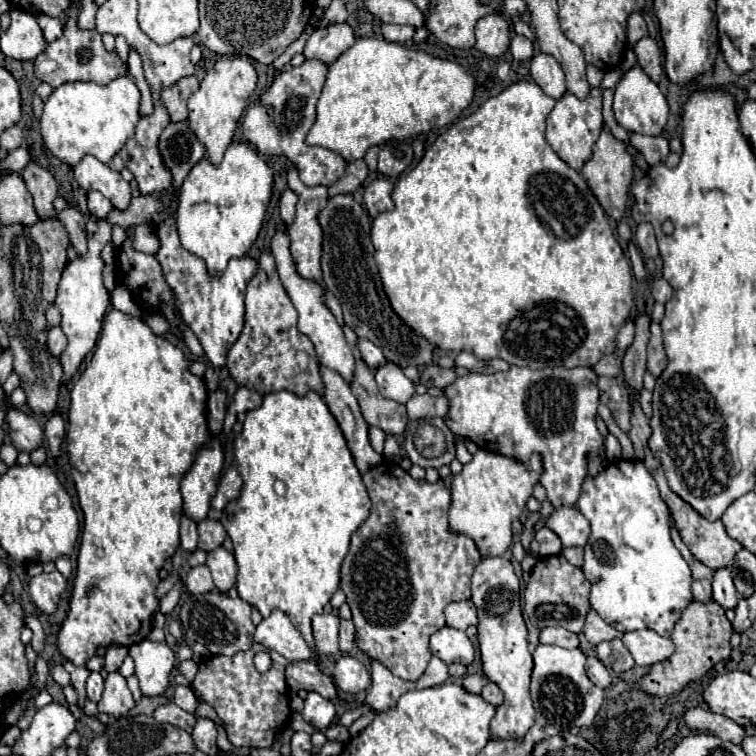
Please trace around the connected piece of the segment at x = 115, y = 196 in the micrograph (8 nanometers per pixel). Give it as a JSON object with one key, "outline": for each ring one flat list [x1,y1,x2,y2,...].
{"outline":[[85,155,73,167,73,175,85,191,93,191,93,189,101,191,113,203,115,209,123,211,129,207,129,201,131,201,129,183,121,177,119,171,109,169,109,165,101,163,93,155]]}

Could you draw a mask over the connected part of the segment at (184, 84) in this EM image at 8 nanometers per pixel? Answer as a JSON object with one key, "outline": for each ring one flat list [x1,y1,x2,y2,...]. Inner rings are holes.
{"outline":[[185,77,179,83,171,85,161,93,161,99,165,101,165,107,169,109,171,121,185,121,187,119,187,99,199,89,197,77]]}

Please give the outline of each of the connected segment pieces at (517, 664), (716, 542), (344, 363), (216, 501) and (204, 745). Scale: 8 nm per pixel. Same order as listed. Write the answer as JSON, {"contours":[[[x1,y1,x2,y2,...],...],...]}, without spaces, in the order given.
{"contours":[[[487,557,483,559,471,583,473,597,471,601,479,613,479,649,483,661,483,673,501,687,505,701,497,707,495,717,491,719,491,739,515,739,523,741,523,735,535,721,535,709,529,695,529,677,533,669,533,659,527,643,527,627,521,615,519,603,519,579,513,571,513,565,505,557]],[[645,443,645,459,643,459,643,463,645,463,647,471,653,475,653,479,657,481,659,491,661,491,661,499,667,503,667,507,669,507,669,511,671,511,671,515,673,515,675,529,679,531,683,543,689,547,689,551,693,553,693,557,699,559,703,565,707,565,707,567,713,569,713,571,723,569,723,567,731,567,731,565,733,565,733,559,735,559,735,555,737,555,737,551,743,549,743,547,741,547,737,541,733,541,733,539,725,533,723,523,721,523,721,521,713,521,713,523,707,521,707,519,705,519,703,515,699,515,687,501,683,501,677,493,671,491,671,487,669,487,669,483,667,483,667,479,665,479,665,471,663,471,661,463,653,457,653,453,651,453,651,449,647,447,647,443]],[[277,233,271,241,271,251,273,251,273,257,277,261,277,271,279,271,279,277,281,277,281,283,283,287,287,289,297,313,299,313,299,331,305,333,311,343,315,345,315,353,319,357,319,363,337,371,347,383,353,381,353,373,355,373,355,355,353,355,353,349,347,345,345,337,343,337,343,331,341,327,337,325,333,313,329,313,327,305,323,303,323,289,313,283,313,281,305,281,303,277,297,275,295,271,295,265,293,265,293,259,291,259,291,251,289,251,289,237,287,233]],[[229,467,229,469,225,471,225,475,223,475,221,483,219,483,217,495,215,495,215,497,213,497,213,501,211,501,213,509,223,511,223,509,225,509,225,505,227,505,229,501,237,499,237,497,239,497,239,491,241,491,241,485,243,485,243,481,241,481,239,471,237,471,235,467]],[[197,717,195,729,193,729,193,741,199,751,207,755,217,755,217,727,207,717]]]}

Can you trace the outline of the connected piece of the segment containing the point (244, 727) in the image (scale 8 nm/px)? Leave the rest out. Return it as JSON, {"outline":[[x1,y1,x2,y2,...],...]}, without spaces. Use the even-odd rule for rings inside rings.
{"outline":[[255,643,249,651,239,651,233,657,211,657,199,663,193,681,197,699,207,701,217,711,227,737,235,747,271,747,275,735,287,725,291,715,285,683,285,665,289,661,275,651,267,651,273,665,267,673,259,673,253,665,253,657,259,651,265,651,265,647]]}

